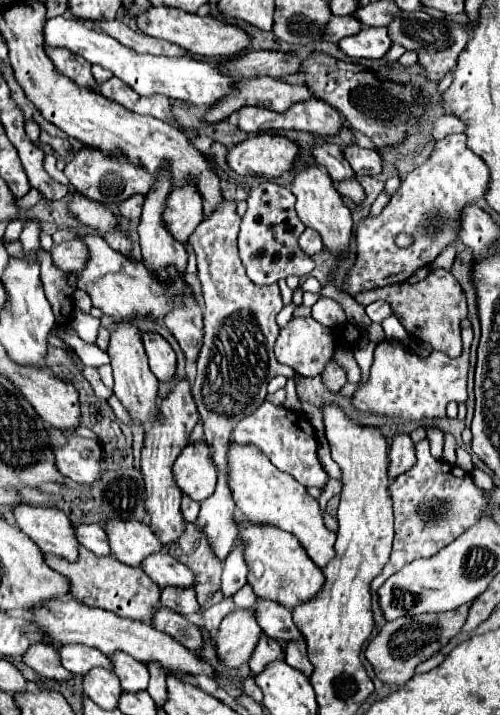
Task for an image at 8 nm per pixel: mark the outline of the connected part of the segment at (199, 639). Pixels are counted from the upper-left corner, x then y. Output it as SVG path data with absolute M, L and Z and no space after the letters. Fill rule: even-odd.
M156 609L156 617L152 617L152 625L158 629L158 631L164 631L168 633L170 637L174 637L178 643L182 643L186 649L200 649L202 643L204 643L204 637L200 633L200 629L192 623L188 623L182 615L178 613L172 613L170 609Z

